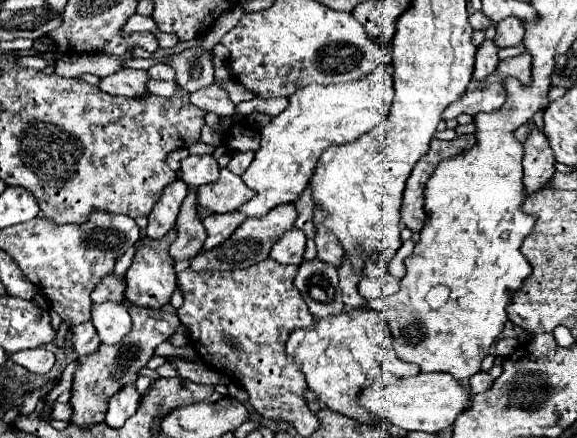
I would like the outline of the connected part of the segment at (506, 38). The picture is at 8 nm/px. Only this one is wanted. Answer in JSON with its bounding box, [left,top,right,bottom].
[493,17,525,47]

